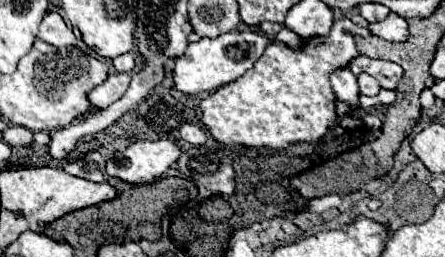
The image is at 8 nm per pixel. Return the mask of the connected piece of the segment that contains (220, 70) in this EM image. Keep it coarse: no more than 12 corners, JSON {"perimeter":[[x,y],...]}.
{"perimeter":[[259,31],[189,43],[175,59],[173,87],[215,91],[263,55]]}

